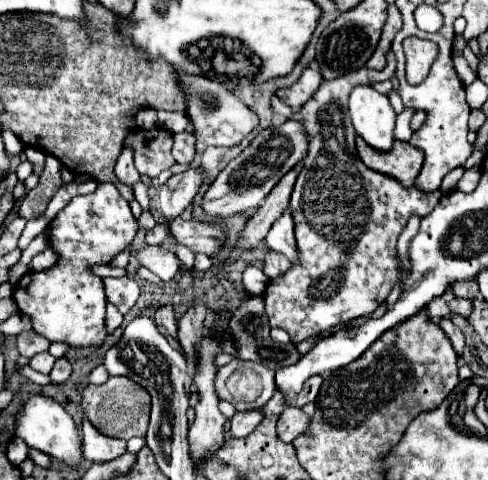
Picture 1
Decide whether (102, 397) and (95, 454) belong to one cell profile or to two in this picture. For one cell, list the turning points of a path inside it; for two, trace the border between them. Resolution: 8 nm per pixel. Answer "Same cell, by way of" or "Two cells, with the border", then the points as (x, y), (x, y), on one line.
Two cells, with the border (84, 415), (88, 416), (92, 425), (101, 434), (127, 442)

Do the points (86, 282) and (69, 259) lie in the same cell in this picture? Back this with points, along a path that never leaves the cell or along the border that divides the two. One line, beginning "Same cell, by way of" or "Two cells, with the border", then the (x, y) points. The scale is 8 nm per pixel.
Same cell, by way of (70, 277)

